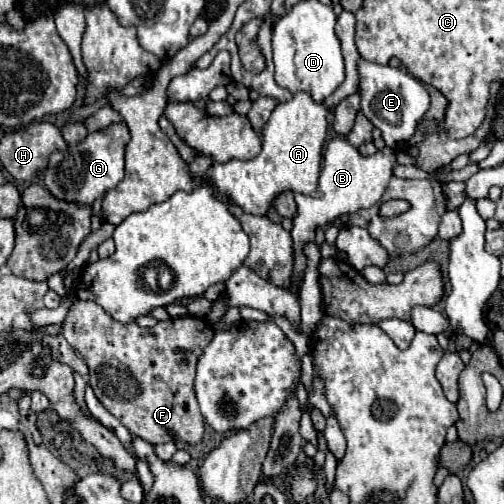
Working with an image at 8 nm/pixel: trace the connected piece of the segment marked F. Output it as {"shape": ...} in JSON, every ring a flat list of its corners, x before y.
{"shape":[[75,299,61,325,61,333,83,355,95,397,131,435,153,445,167,441,199,443,203,439,205,419,195,399,193,381,197,361,215,335,209,321,187,315,159,321,151,329,137,323,123,327,97,303]]}

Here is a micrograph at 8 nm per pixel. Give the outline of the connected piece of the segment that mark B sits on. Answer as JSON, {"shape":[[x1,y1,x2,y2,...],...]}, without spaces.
{"shape":[[331,139,325,145,323,151,323,165,321,165,321,177,319,177,319,191,321,197,311,197,303,193,293,193,295,203,297,203,297,213,293,217,293,273,291,273,291,285,289,291,299,297,301,285,303,285,303,275,307,269,307,255,305,255,305,245,315,241,315,231,319,227,331,225,337,217,341,215,351,215,357,213,359,209,369,209,375,203,381,201,381,195,385,193,389,179,393,177,393,167,395,167,395,153,393,149,385,147,377,151,371,157,363,157,357,147,353,147,347,139]]}

